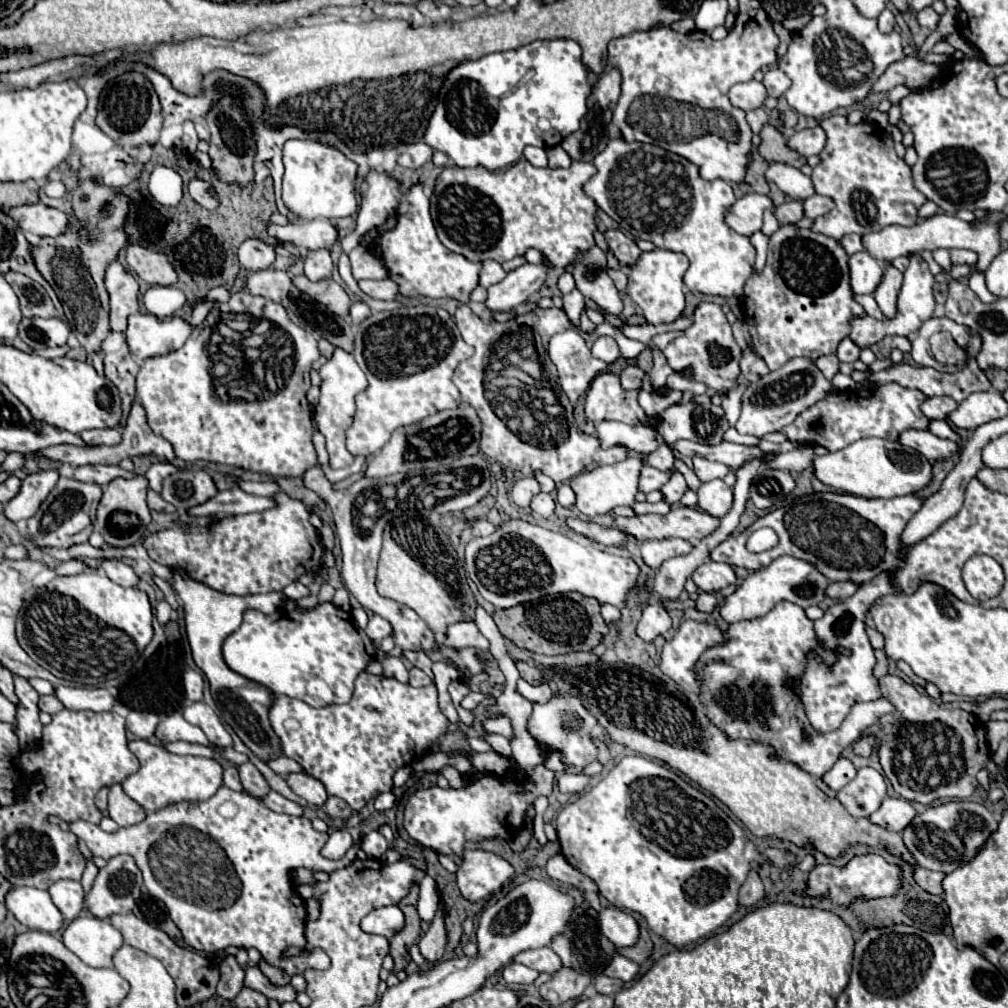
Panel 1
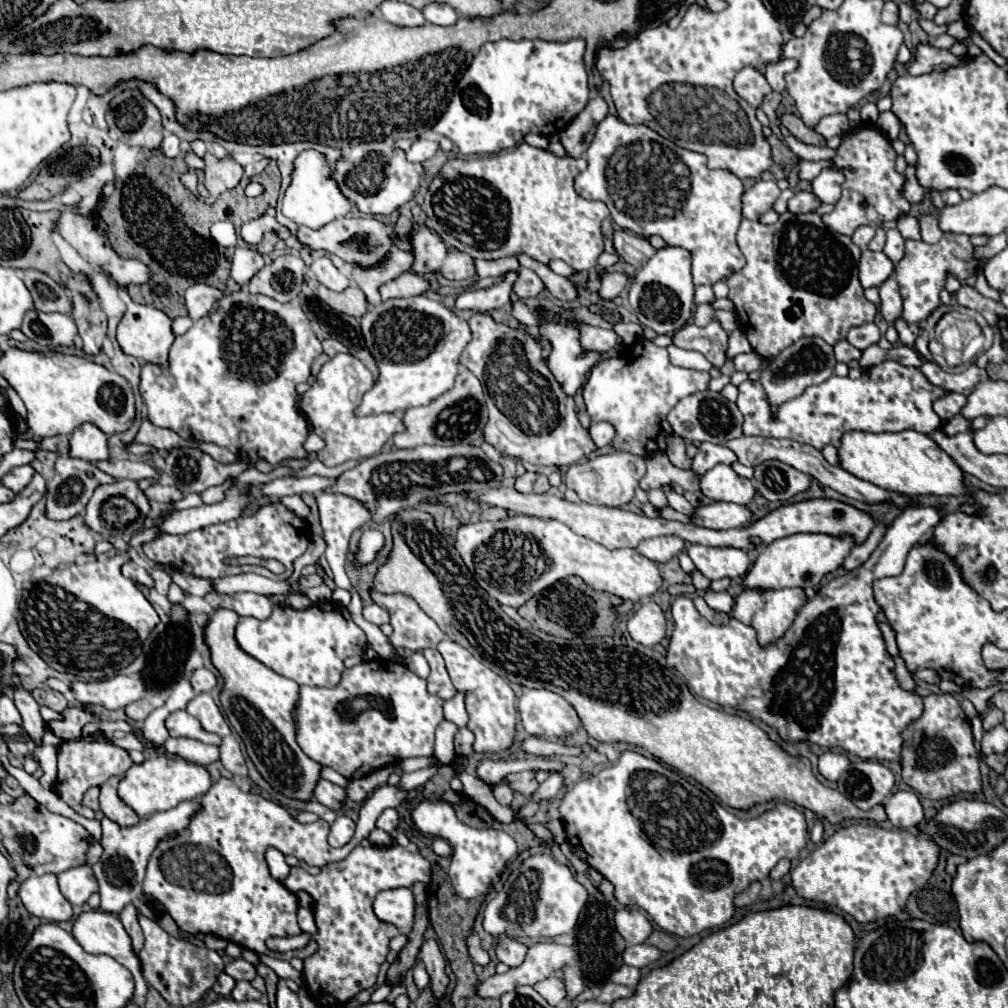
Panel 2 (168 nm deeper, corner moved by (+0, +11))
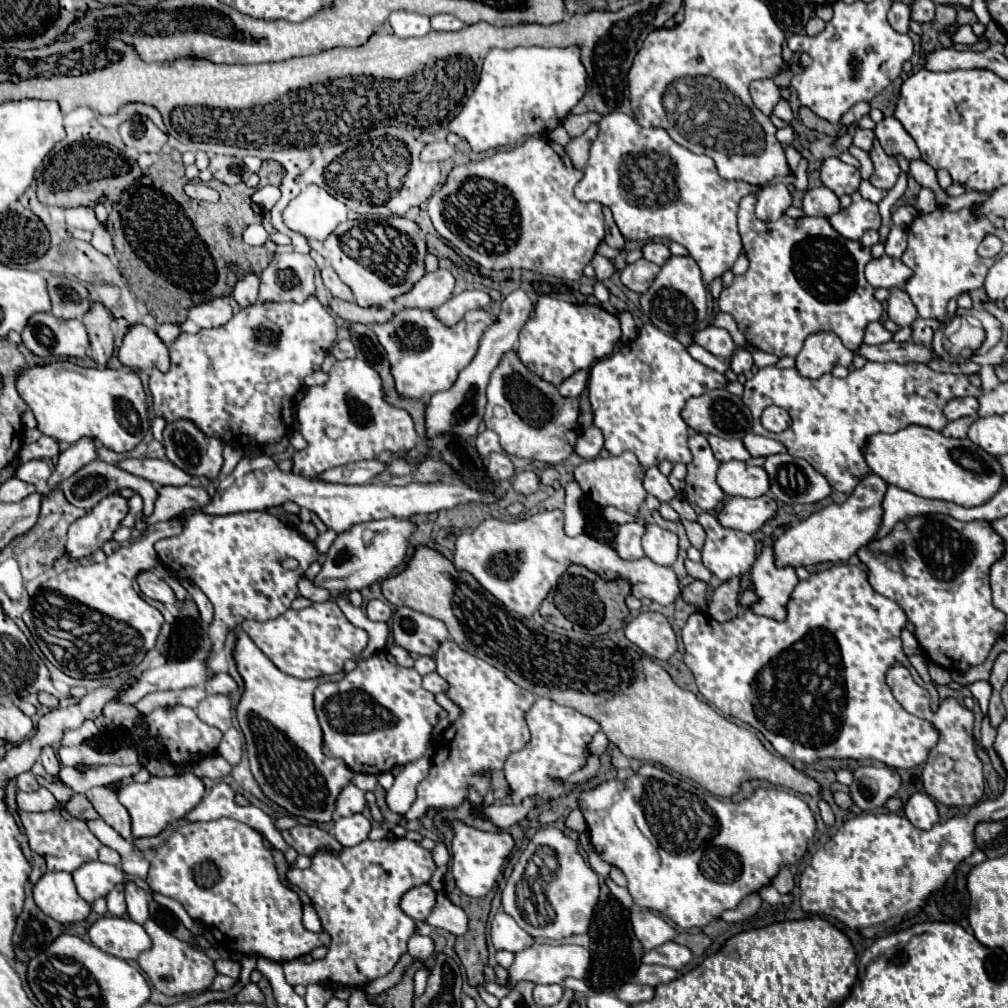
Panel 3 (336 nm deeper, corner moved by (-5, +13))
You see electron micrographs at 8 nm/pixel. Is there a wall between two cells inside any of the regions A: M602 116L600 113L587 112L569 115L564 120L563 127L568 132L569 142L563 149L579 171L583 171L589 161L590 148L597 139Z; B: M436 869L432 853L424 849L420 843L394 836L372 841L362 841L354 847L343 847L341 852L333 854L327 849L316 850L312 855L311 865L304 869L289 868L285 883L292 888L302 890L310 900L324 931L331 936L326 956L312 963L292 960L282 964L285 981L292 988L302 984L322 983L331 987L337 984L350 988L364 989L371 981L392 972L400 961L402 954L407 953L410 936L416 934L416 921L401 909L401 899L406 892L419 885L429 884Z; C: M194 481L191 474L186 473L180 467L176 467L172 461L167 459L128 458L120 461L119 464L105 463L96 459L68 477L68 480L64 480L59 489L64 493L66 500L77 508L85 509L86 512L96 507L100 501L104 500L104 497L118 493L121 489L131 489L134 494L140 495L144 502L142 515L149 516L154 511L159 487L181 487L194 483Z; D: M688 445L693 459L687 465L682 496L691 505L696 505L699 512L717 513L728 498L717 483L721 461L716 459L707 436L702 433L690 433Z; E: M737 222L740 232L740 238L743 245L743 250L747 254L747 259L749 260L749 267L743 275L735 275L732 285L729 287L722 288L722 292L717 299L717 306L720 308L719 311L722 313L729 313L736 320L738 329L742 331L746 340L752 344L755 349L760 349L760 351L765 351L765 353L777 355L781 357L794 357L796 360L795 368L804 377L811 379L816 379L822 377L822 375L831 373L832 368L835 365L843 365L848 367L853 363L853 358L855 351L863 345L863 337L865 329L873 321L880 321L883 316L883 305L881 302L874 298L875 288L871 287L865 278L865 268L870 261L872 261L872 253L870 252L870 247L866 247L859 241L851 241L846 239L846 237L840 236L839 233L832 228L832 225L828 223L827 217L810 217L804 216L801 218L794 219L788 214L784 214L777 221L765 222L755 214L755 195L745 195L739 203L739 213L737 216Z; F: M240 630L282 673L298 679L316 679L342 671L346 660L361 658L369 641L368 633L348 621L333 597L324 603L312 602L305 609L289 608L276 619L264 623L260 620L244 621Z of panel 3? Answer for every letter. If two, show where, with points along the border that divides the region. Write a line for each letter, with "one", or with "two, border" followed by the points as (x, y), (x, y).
A: two, border (598, 124), (590, 124), (580, 134), (569, 138)
B: one
C: two, border (119, 464), (121, 468), (150, 480), (157, 488)
D: one
E: two, border (854, 352), (845, 346), (833, 332), (820, 331), (813, 332), (803, 341), (795, 358)
F: one

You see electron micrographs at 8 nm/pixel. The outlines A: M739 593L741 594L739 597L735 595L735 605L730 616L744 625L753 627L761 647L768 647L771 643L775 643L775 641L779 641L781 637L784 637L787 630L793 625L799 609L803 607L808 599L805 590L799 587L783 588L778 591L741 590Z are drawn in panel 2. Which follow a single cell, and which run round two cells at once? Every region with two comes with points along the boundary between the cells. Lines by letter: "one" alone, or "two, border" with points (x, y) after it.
A: one

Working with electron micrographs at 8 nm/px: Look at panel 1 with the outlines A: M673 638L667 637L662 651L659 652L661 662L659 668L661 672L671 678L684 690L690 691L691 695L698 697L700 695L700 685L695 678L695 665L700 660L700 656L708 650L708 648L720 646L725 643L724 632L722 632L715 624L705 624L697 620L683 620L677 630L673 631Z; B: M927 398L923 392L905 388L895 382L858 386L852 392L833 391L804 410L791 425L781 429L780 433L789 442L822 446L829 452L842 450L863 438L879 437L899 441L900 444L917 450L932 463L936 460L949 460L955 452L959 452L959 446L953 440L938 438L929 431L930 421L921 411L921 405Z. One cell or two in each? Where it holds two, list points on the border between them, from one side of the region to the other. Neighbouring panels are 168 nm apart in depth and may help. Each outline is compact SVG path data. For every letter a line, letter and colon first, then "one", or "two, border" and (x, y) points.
A: one
B: two, border (928, 431), (906, 429), (899, 436), (899, 440)

